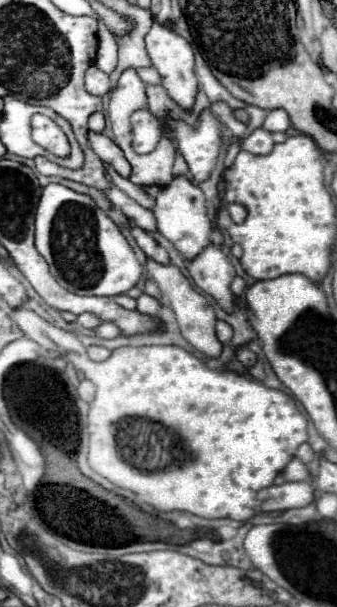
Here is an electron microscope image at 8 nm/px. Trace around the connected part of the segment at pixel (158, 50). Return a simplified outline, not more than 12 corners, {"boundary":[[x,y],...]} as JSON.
{"boundary":[[153,21],[145,35],[163,87],[183,109],[197,95],[191,45]]}

